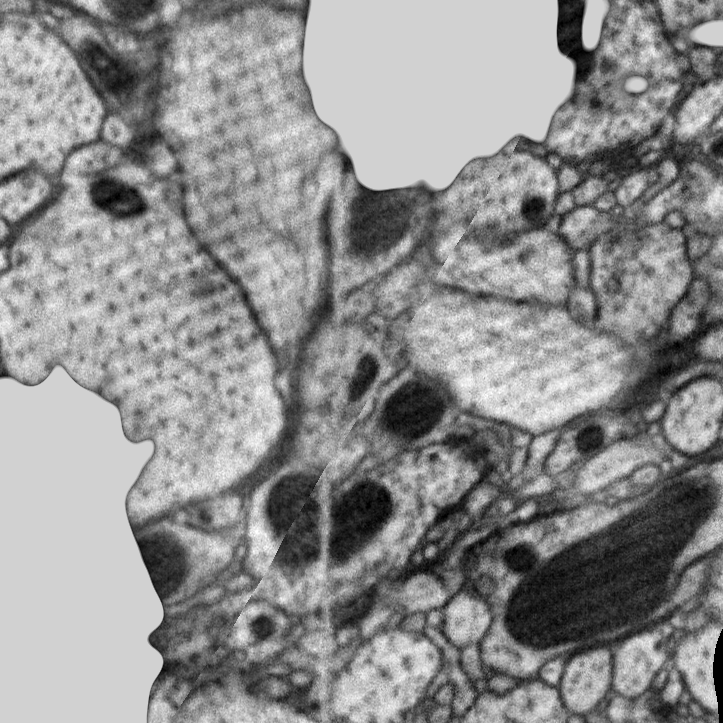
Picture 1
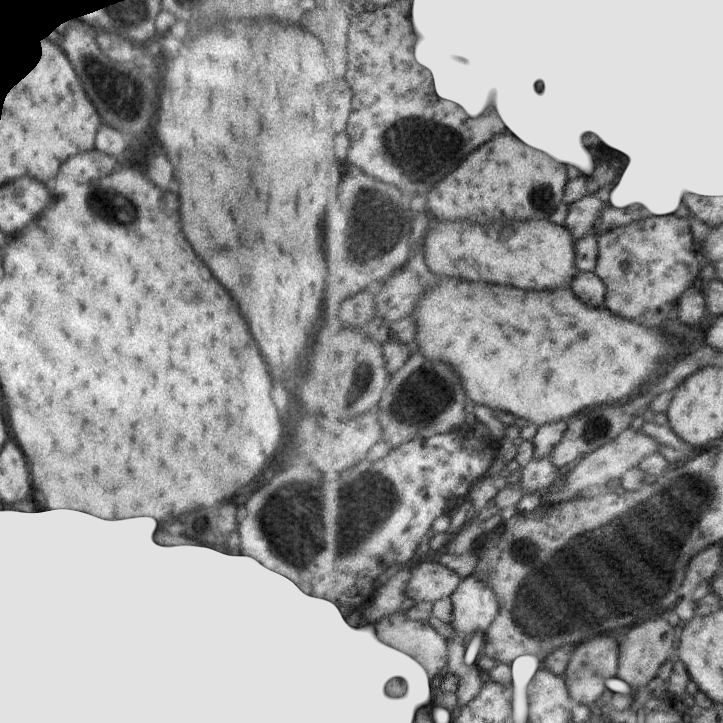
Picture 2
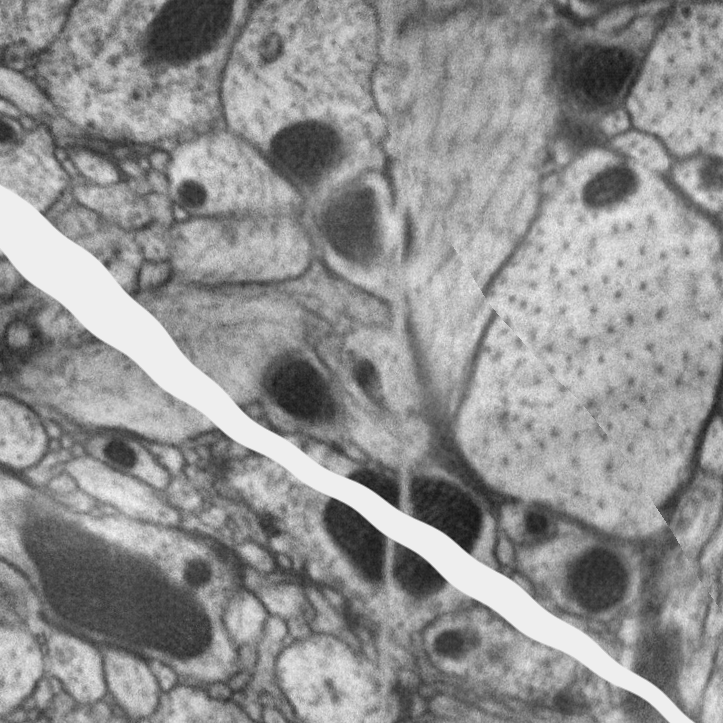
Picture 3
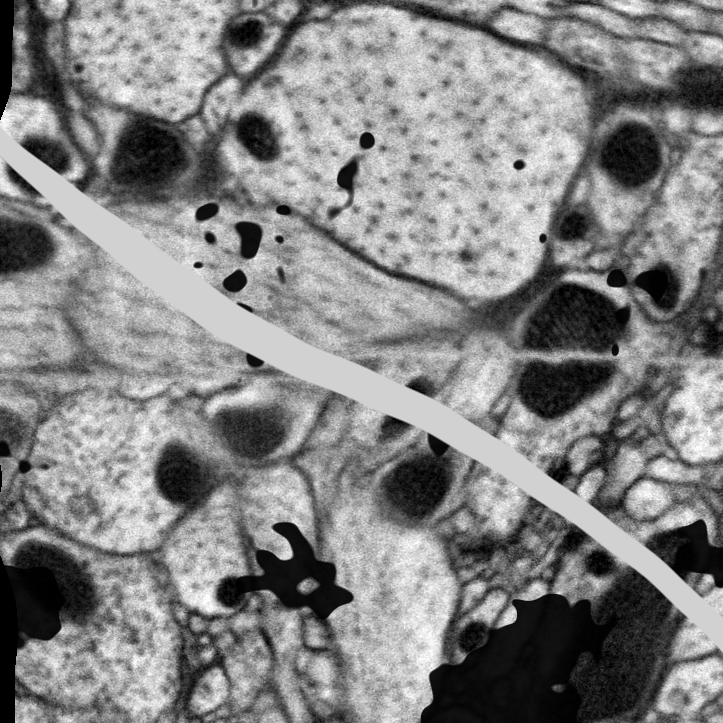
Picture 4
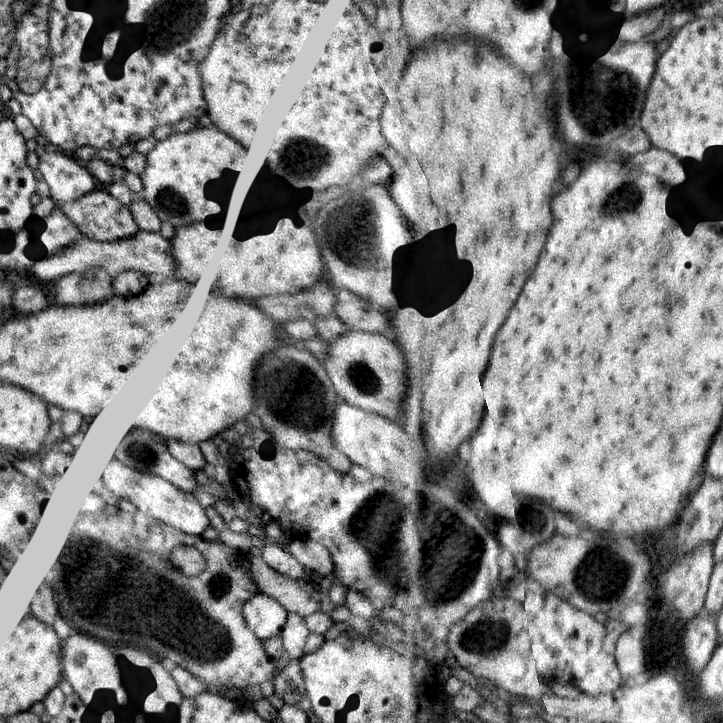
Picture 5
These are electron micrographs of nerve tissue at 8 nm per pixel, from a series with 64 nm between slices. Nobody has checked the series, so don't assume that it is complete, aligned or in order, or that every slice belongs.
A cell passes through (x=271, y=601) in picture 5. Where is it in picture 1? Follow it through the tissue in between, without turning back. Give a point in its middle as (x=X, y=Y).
(x=464, y=621)

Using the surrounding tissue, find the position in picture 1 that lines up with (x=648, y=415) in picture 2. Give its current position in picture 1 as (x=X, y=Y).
(x=642, y=425)

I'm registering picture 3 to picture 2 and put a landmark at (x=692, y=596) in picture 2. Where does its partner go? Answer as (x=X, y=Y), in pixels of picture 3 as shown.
(x=29, y=614)

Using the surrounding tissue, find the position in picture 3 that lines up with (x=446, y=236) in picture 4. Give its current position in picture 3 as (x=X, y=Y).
(x=520, y=396)

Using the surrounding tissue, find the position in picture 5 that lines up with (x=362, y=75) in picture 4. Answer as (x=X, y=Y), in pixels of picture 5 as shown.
(x=680, y=304)

